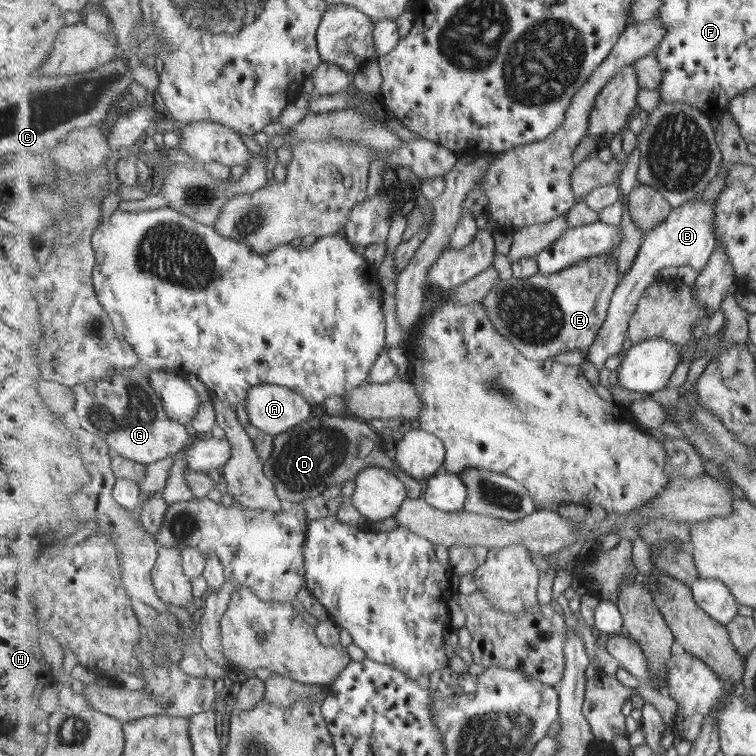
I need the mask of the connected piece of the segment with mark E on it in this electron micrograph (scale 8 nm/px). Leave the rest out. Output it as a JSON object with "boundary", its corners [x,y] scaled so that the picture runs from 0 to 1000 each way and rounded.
{"boundary":[[[816,328],[806,329],[803,335],[772,343],[761,353],[731,360],[729,365],[710,362],[697,369],[687,369],[680,365],[672,370],[660,368],[660,373],[644,389],[639,402],[643,405],[649,425],[655,427],[657,438],[668,444],[668,448],[673,448],[698,476],[724,478],[741,466],[761,463],[761,460],[769,460],[776,474],[787,447],[800,429],[813,382],[819,376],[819,349],[816,349],[819,341],[816,337]]]}

